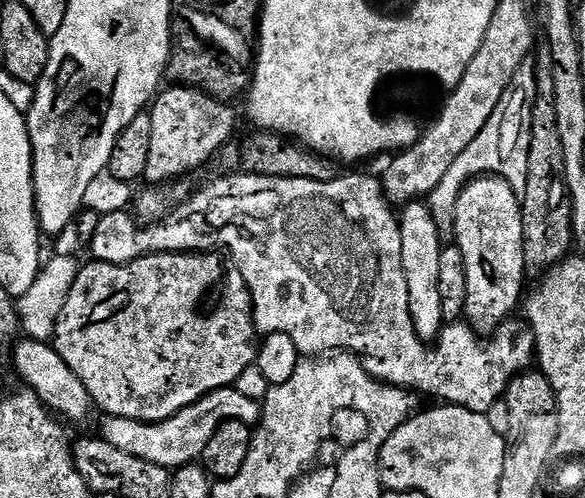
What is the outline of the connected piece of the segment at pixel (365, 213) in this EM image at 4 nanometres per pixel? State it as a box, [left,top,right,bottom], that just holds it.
[89,173,536,415]

